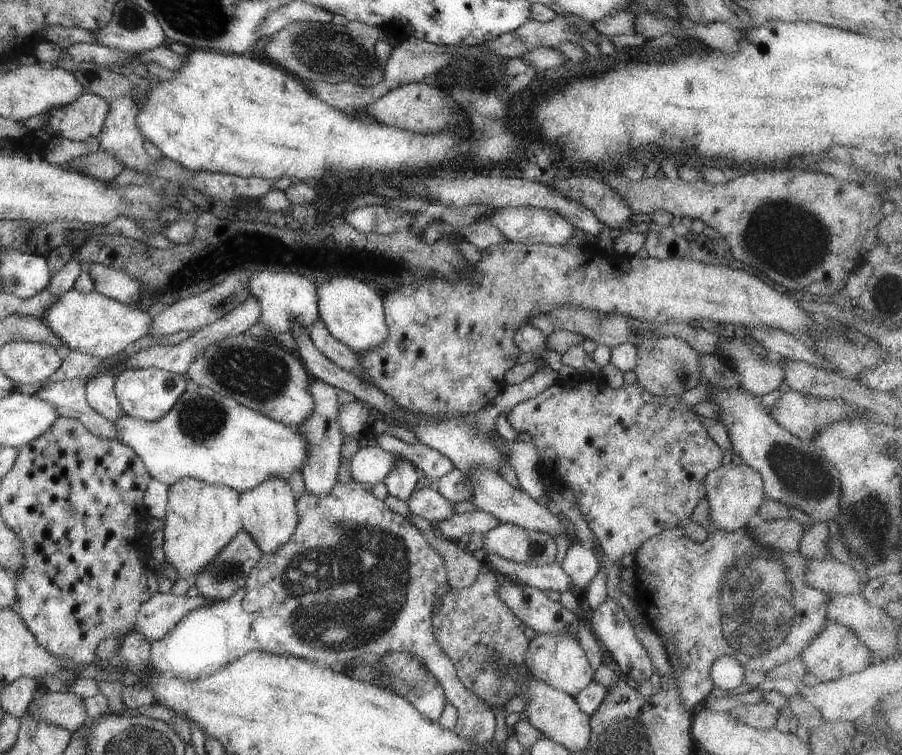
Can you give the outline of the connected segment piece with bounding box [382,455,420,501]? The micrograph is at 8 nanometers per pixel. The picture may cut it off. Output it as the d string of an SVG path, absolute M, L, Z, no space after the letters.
M398 455L398 462L394 464L392 472L382 480L386 485L388 494L394 498L410 500L418 478L420 478L420 472L417 469L410 460Z

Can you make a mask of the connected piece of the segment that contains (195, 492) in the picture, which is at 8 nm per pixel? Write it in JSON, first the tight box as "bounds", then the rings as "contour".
{"bounds":[163,478,243,579],"contour":[[[196,478],[176,480],[168,488],[167,513],[164,524],[163,549],[168,562],[179,577],[192,579],[212,562],[218,552],[243,528],[240,493],[228,486],[206,484]]]}

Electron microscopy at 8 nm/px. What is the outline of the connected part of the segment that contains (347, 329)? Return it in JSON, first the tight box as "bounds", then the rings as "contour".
{"bounds":[316,276,390,355],"contour":[[[336,276],[318,284],[316,292],[320,319],[335,339],[343,342],[357,355],[370,352],[388,340],[390,330],[386,326],[383,295],[371,283],[356,280],[352,276]]]}

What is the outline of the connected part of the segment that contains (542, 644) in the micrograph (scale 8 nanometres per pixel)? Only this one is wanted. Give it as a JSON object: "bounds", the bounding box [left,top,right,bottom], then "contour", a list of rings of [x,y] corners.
{"bounds":[525,632,594,697],"contour":[[[536,632],[528,644],[525,666],[534,678],[541,679],[544,684],[573,697],[593,681],[594,671],[591,669],[588,657],[580,646],[577,636],[572,634],[560,636],[560,634]]]}

